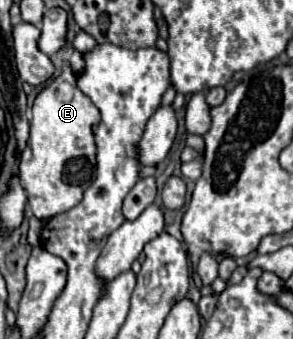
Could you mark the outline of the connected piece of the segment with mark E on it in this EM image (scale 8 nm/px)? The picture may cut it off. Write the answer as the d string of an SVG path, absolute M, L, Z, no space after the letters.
M68 63L62 74L46 86L34 100L28 146L20 160L20 184L26 190L28 206L38 220L48 220L78 206L96 170L96 126L100 112L76 86L76 76Z

